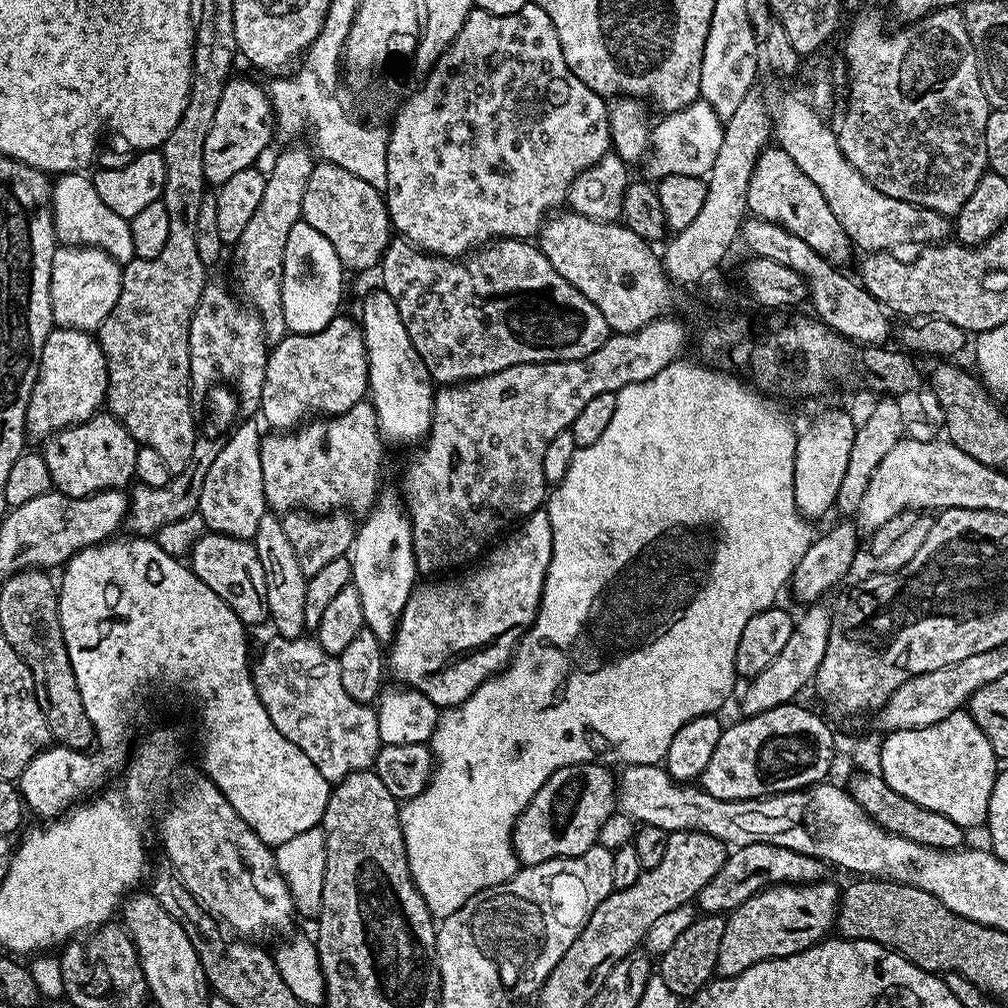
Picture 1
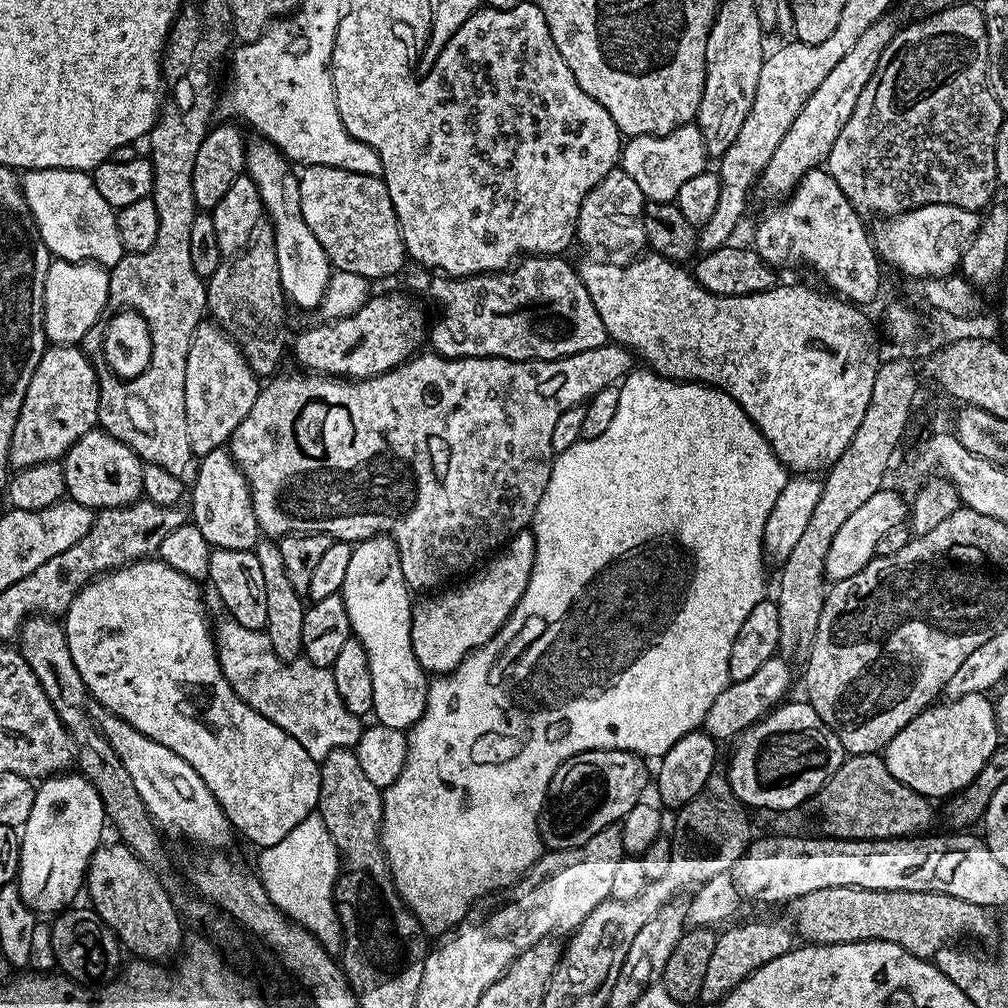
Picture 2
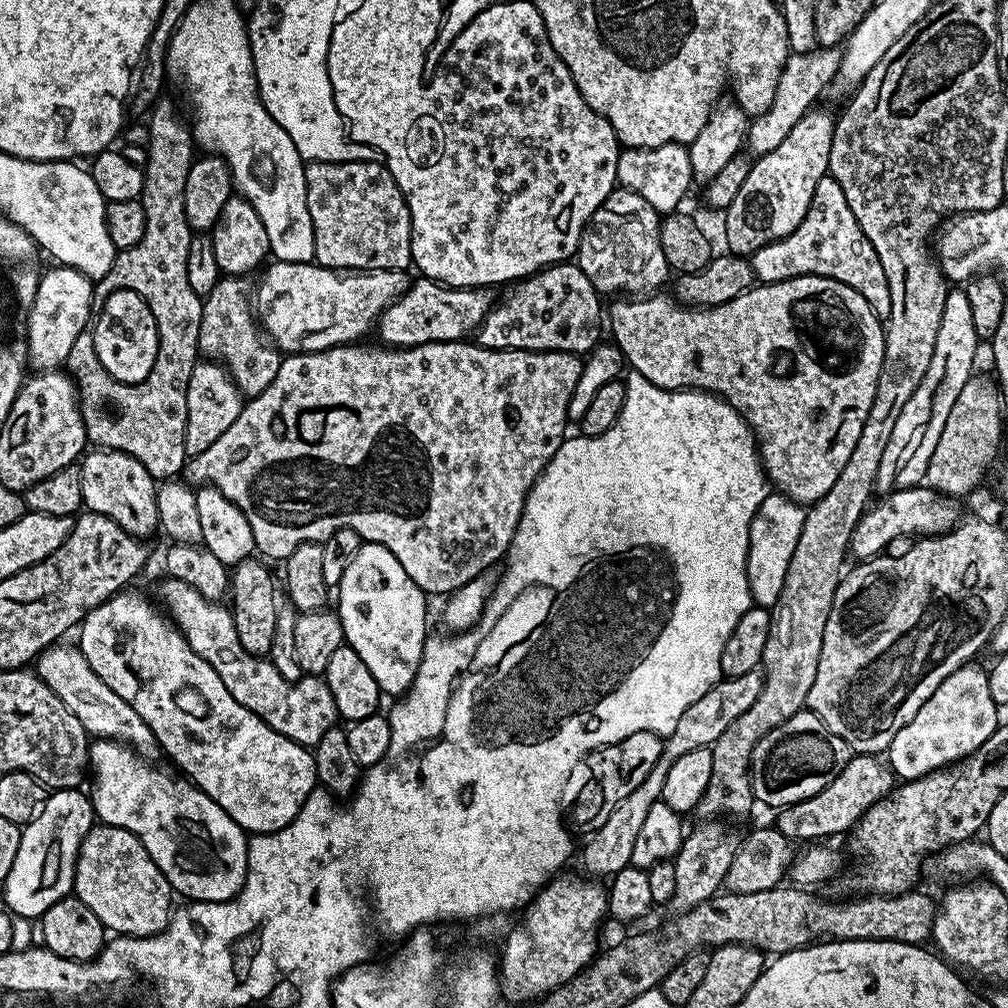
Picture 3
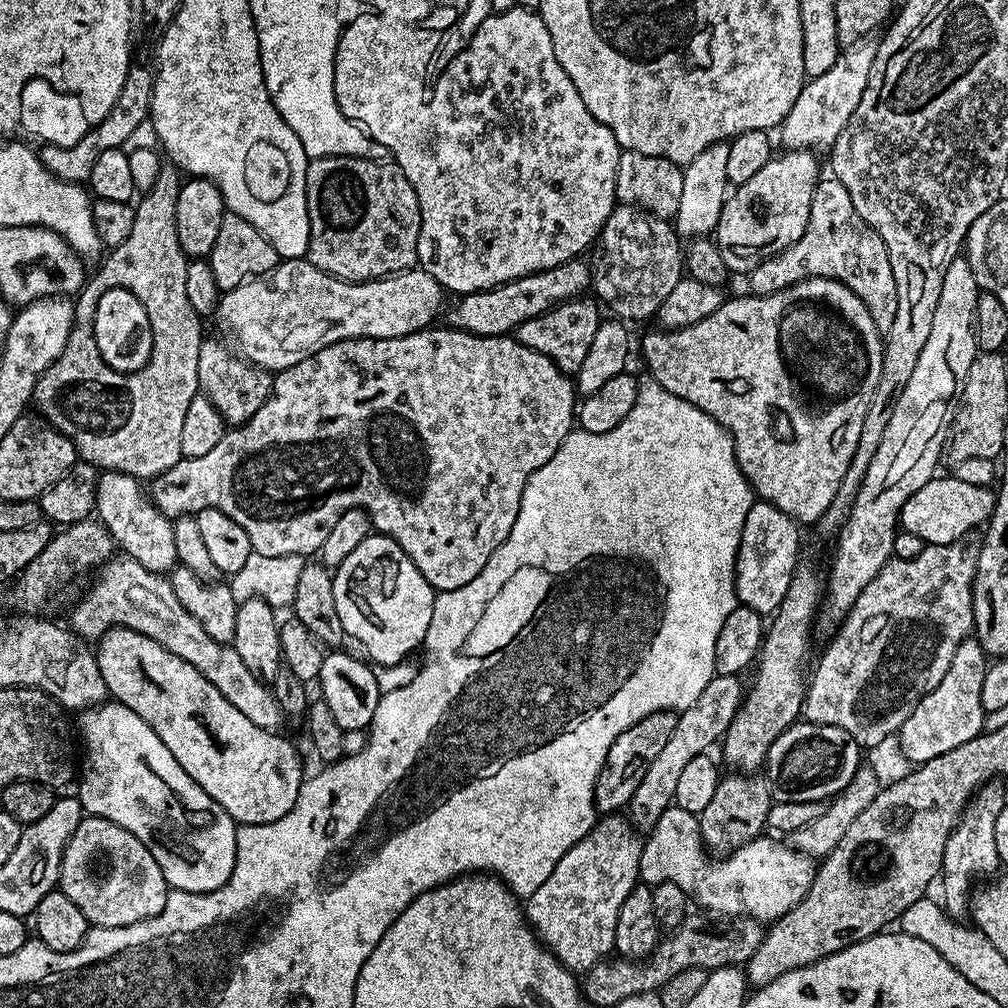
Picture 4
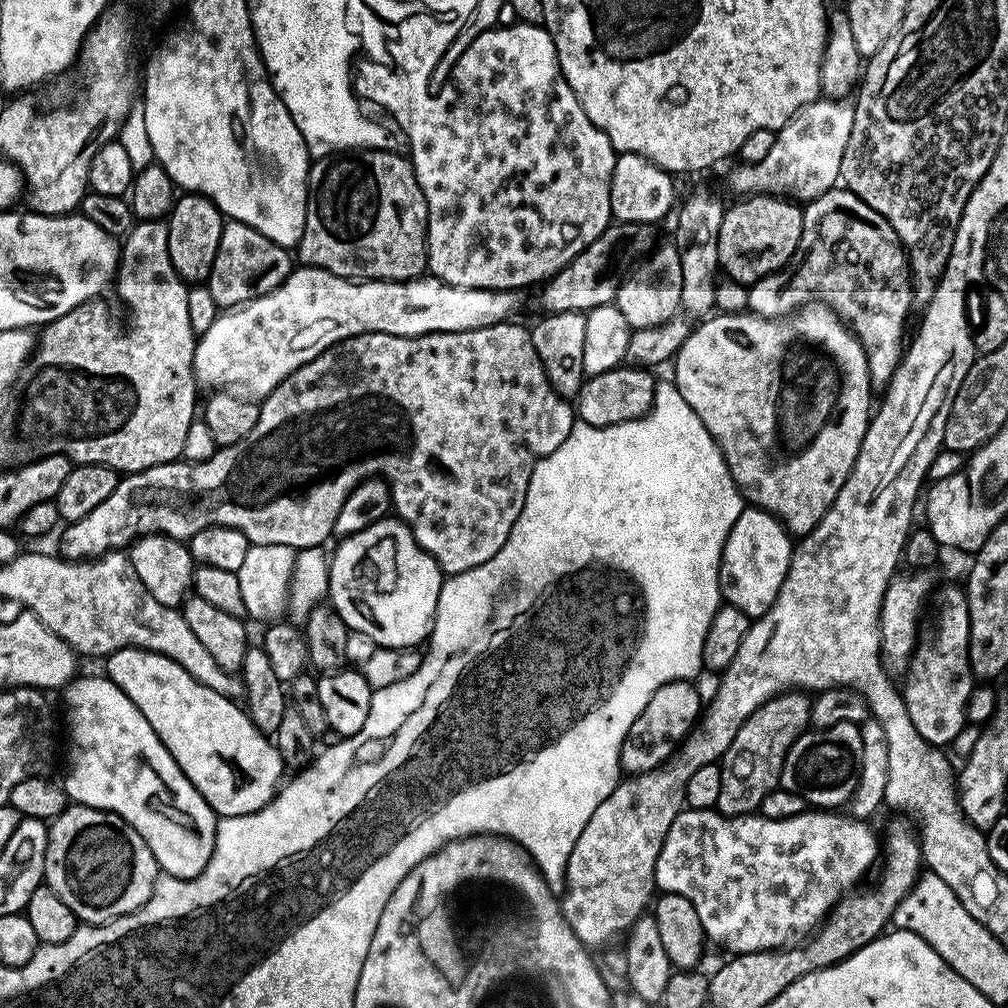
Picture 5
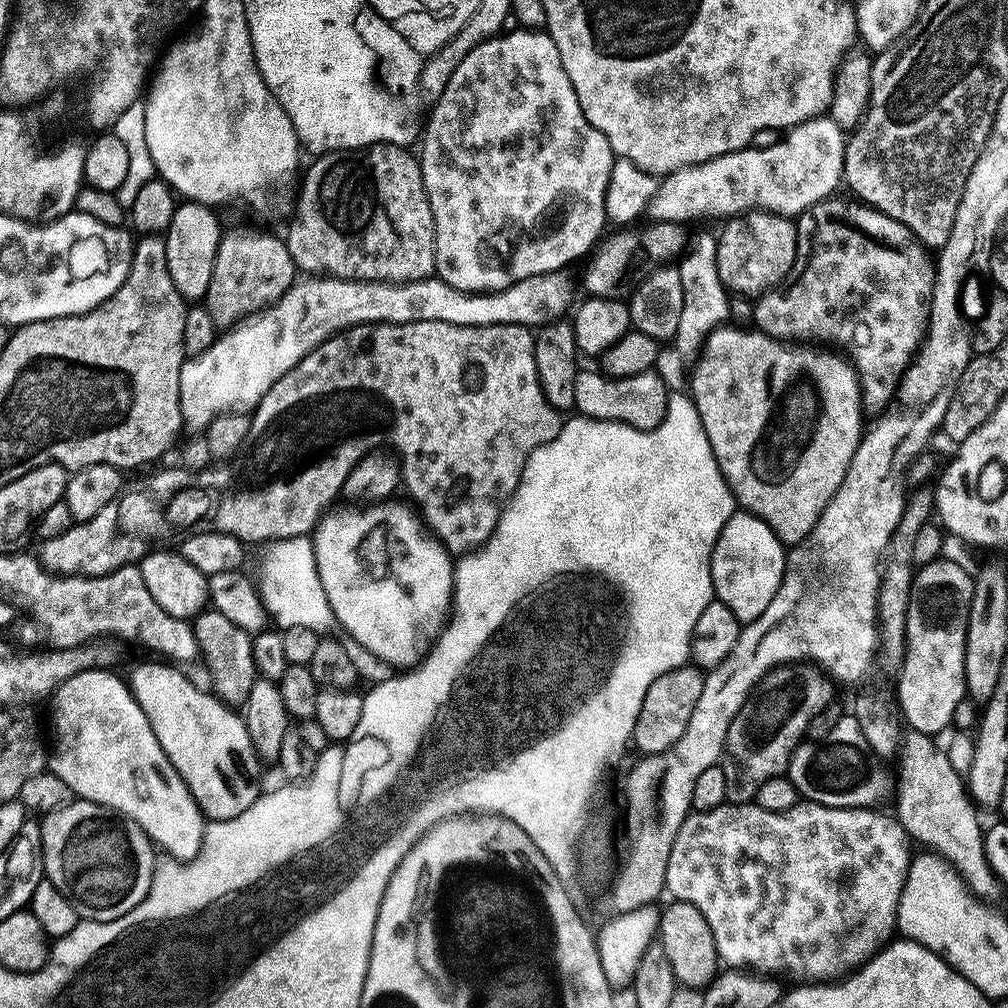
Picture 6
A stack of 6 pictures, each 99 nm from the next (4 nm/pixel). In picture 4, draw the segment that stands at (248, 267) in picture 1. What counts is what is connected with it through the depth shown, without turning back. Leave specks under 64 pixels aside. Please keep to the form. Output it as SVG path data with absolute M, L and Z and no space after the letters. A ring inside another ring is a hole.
M205 338L200 343L198 382L203 395L214 405L225 425L239 426L245 424L250 418L254 418L254 414L258 414L258 410L268 400L272 392L274 376L257 364L249 364L231 347L229 348L212 338Z

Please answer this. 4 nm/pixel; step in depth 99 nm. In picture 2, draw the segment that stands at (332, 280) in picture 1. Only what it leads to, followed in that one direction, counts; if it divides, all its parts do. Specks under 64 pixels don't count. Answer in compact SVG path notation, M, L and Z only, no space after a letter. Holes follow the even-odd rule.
M256 138L246 148L246 174L258 186L262 194L264 211L270 221L274 242L278 250L278 274L284 287L284 295L300 308L319 309L328 289L328 279L332 277L333 267L328 263L326 250L318 246L318 238L306 226L300 209L300 181L293 165L285 160L282 153L265 138Z

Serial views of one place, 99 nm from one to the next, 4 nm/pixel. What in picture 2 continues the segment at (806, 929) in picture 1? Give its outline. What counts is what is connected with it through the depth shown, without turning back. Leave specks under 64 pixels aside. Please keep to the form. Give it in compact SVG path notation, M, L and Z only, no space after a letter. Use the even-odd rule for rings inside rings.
M748 920L745 924L735 924L728 926L733 928L725 927L725 932L719 933L714 954L706 969L706 979L702 982L699 998L701 1005L714 1006L731 994L746 978L750 978L754 970L766 966L766 962L774 962L774 958L791 952L794 947L793 929L785 921L785 925L780 920Z

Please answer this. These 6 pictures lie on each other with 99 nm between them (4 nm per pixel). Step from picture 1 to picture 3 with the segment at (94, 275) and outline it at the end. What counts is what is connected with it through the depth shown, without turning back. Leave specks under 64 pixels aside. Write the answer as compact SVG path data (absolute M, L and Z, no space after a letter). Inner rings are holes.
M52 267L41 275L34 306L28 315L28 359L36 370L59 369L67 361L78 334L89 327L94 312L93 281L76 268Z

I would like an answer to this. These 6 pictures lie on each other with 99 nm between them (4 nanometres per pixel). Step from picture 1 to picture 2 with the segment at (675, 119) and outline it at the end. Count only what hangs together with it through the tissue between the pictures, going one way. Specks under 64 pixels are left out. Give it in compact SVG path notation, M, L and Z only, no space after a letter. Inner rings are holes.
M695 123L681 124L664 136L638 135L629 137L621 149L620 168L636 181L647 201L675 201L678 190L695 174L707 169L708 155L700 127Z

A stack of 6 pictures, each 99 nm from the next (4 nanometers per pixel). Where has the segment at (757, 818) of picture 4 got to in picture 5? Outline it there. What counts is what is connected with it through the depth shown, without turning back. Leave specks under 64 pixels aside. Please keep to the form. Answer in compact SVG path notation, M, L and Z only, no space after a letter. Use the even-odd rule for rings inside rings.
M792 690L770 699L755 716L742 722L742 730L734 734L734 742L724 751L720 773L722 790L718 794L715 811L723 816L750 816L759 809L762 798L780 783L780 767L784 764L790 746L809 727L812 718L812 700Z

